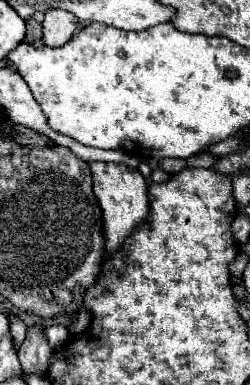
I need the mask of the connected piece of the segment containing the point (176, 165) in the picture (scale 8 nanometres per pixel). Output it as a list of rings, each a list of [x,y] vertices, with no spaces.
[[[167,158],[159,161],[159,166],[167,173],[173,174],[187,167],[187,161],[184,159]]]

